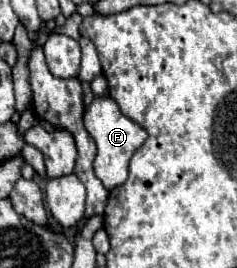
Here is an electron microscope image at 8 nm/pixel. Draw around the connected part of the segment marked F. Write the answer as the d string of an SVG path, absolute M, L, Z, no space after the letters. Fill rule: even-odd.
M109 95L93 99L93 103L85 109L85 117L83 119L85 119L85 129L89 131L91 139L97 145L97 155L95 155L95 163L93 163L95 175L99 177L99 181L103 183L105 189L113 189L113 187L123 185L125 179L127 179L129 159L145 143L147 131L139 123L131 121L129 117L125 117L119 111L115 99L109 97Z

